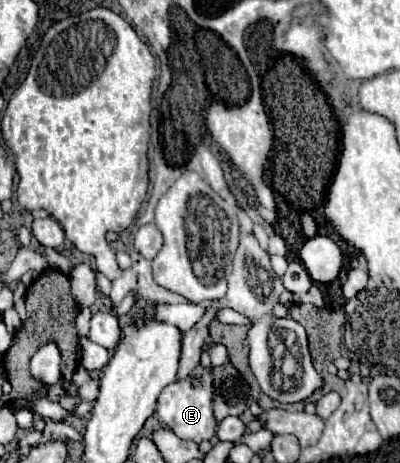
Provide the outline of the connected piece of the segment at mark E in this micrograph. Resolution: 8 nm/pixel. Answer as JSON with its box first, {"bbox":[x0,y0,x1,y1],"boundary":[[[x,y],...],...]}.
{"bbox":[156,365,216,441],"boundary":[[[198,365],[192,375],[188,375],[188,379],[184,381],[176,381],[170,383],[168,387],[164,387],[164,391],[160,393],[158,399],[158,407],[156,413],[160,417],[160,421],[170,427],[180,439],[186,441],[204,441],[204,439],[212,439],[216,433],[216,421],[212,415],[212,373],[208,369],[204,369],[202,365]]]}

